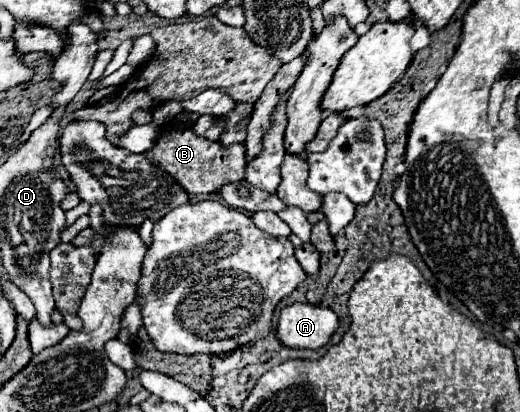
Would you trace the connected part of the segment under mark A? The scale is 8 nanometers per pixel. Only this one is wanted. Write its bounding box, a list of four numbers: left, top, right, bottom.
[276,302,338,350]

